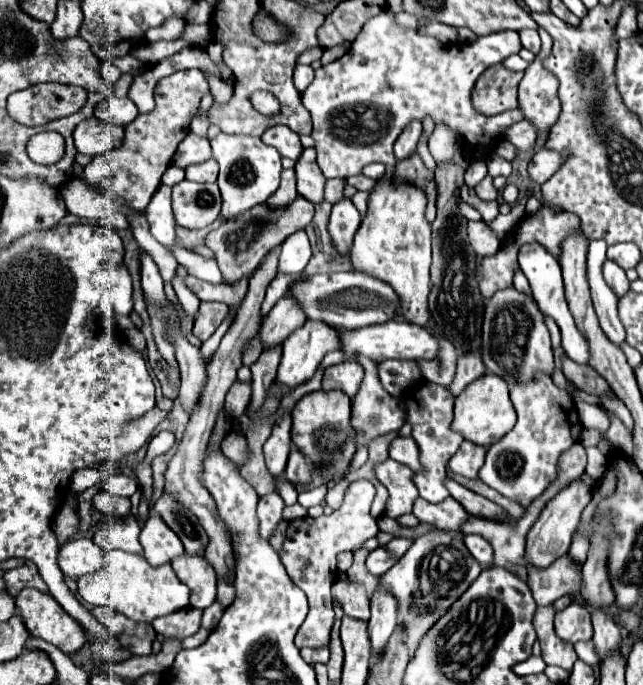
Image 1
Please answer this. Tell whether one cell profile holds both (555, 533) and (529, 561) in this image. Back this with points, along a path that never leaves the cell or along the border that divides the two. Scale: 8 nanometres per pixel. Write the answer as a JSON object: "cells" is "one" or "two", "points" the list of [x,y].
{"cells":"one","points":[[541,543]]}

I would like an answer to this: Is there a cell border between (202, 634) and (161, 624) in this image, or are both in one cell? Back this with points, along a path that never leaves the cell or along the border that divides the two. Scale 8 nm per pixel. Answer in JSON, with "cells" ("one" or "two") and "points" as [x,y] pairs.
{"cells":"two","points":[[181,640],[196,634],[198,630],[201,628],[201,626]]}

